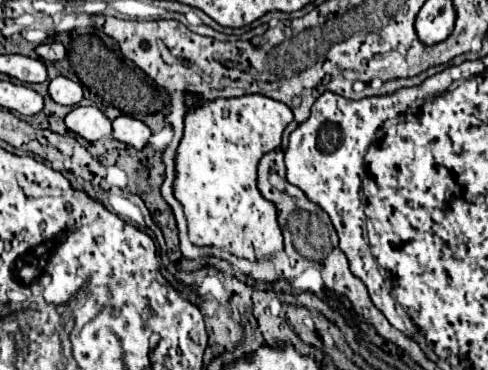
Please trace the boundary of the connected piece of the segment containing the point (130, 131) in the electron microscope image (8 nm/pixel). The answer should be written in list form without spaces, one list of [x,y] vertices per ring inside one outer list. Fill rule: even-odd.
[[[120,115],[118,119],[112,121],[112,127],[114,127],[114,137],[122,143],[128,143],[132,147],[136,147],[138,151],[144,149],[148,145],[148,139],[152,135],[150,127],[134,117],[128,117],[128,115]]]

